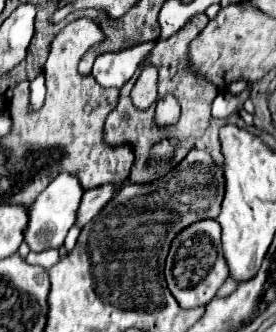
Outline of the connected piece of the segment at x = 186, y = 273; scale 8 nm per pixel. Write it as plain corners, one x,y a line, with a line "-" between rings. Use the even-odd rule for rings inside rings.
201,220
185,228
181,234
171,244
167,264
165,264
165,280
167,286
173,294
173,298
183,306
185,310
189,308
199,308
205,306
207,302
213,300
221,284
227,280
227,264
221,254
221,226
217,220

